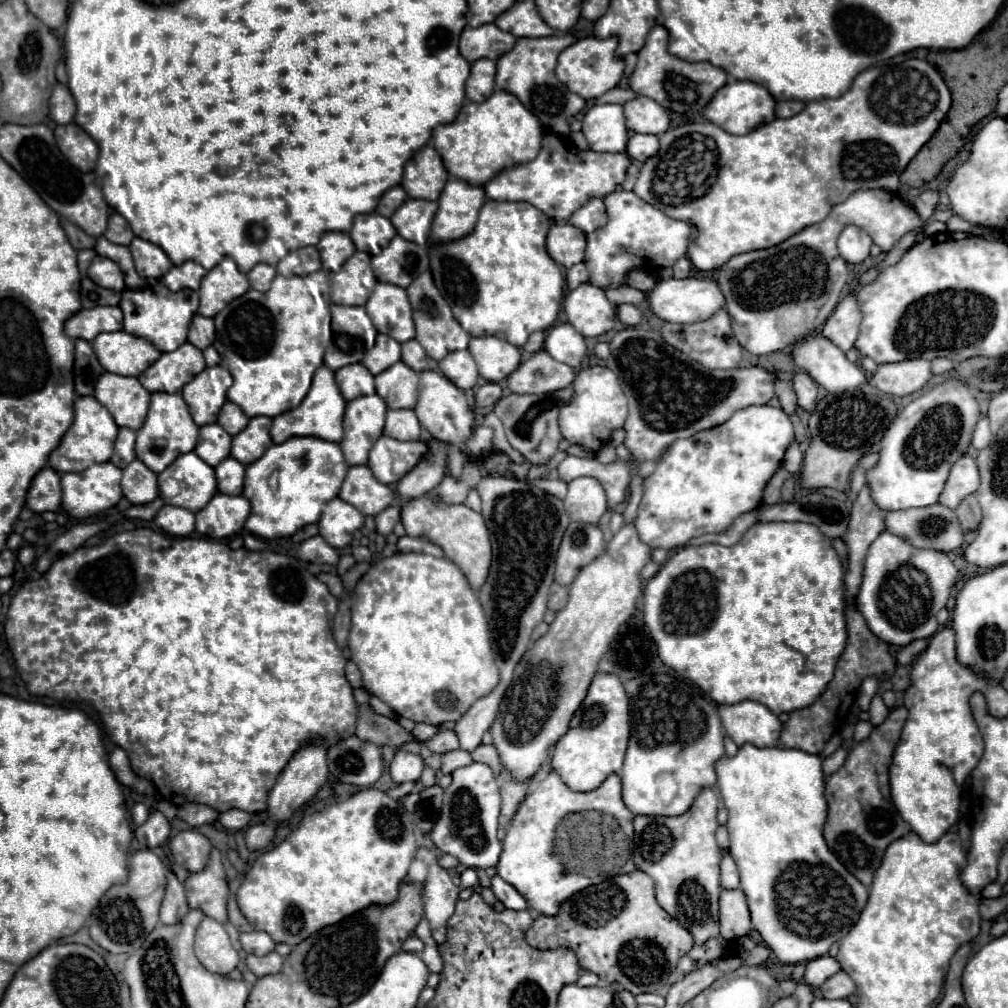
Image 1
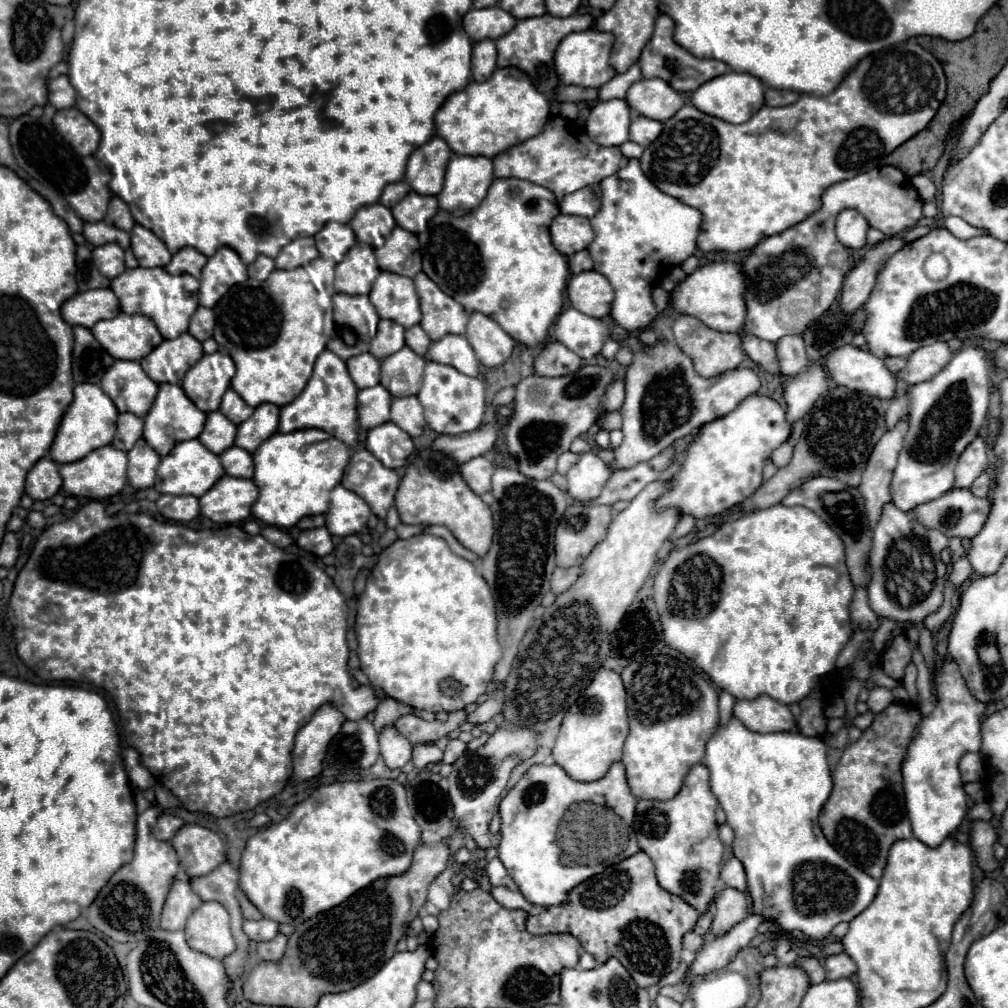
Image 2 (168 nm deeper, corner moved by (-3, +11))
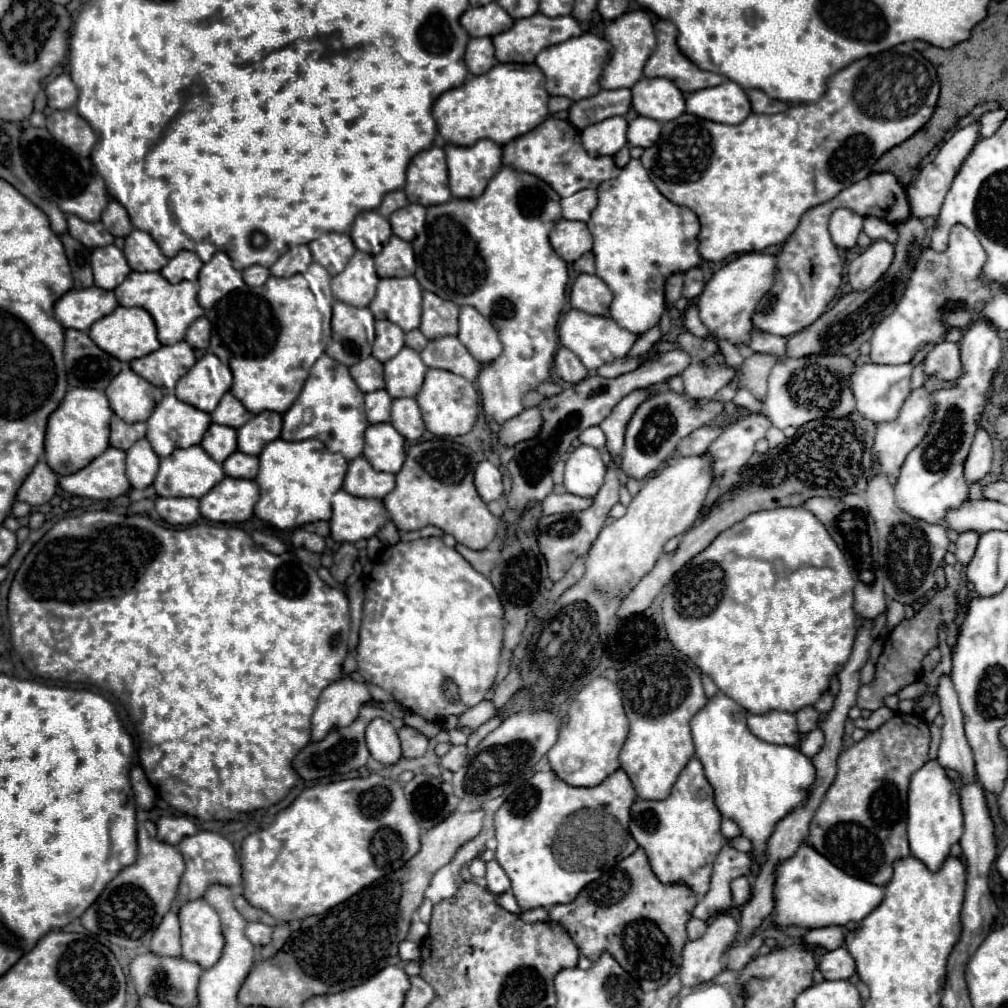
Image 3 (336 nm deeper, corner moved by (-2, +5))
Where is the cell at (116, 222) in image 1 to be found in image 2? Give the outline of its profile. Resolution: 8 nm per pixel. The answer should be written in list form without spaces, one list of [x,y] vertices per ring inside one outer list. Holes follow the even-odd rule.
[[[114,196],[110,200],[110,206],[108,206],[108,212],[106,212],[104,222],[106,224],[112,224],[112,226],[116,226],[120,230],[126,230],[126,232],[130,232],[134,228],[134,218],[132,218],[126,202],[120,200],[118,196]]]

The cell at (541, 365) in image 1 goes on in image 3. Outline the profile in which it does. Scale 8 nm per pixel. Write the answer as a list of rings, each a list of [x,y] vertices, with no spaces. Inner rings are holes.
[[[563,346],[555,354],[555,372],[559,378],[563,378],[569,384],[577,384],[589,374],[589,370],[581,364],[581,360]]]

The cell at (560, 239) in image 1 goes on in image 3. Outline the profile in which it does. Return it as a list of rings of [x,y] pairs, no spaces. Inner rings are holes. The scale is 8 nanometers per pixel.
[[[559,220],[549,234],[551,246],[567,262],[573,264],[577,258],[587,254],[593,248],[593,236],[585,222]]]

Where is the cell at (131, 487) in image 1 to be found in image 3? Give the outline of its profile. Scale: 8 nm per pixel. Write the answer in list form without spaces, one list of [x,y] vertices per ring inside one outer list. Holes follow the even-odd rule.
[[[143,438],[127,450],[127,480],[133,488],[147,488],[153,484],[159,470],[159,456],[153,452],[151,444]]]

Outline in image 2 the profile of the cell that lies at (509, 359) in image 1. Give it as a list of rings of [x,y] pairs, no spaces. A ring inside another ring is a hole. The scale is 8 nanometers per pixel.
[[[480,312],[468,314],[468,326],[464,336],[474,348],[476,358],[484,366],[504,364],[514,350],[514,340],[492,318]]]

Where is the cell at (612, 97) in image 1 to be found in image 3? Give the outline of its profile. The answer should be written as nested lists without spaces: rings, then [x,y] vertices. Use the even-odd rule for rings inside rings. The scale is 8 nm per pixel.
[[[551,96],[551,98],[549,98],[549,112],[555,114],[555,112],[559,112],[559,110],[569,110],[571,104],[573,104],[573,102],[571,102],[569,98],[565,98],[565,96]]]

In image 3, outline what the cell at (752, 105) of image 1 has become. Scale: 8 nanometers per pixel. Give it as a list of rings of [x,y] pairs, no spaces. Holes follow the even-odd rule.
[[[727,80],[719,86],[689,94],[687,112],[721,124],[741,124],[751,114],[751,102],[739,84]]]

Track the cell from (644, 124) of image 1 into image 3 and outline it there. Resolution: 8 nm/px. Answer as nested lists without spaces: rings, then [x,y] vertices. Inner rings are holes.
[[[641,78],[633,88],[633,108],[639,116],[669,122],[685,112],[681,90],[667,78]]]

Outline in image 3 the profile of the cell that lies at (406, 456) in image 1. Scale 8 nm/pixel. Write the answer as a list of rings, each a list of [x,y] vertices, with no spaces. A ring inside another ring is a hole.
[[[373,424],[365,430],[363,456],[375,470],[397,474],[405,462],[405,438],[391,424]]]

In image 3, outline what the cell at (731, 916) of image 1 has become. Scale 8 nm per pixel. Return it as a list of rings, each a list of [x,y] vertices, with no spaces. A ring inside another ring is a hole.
[[[729,912],[717,914],[699,940],[689,940],[683,948],[679,976],[683,986],[697,986],[713,980],[723,970],[725,950],[733,944],[739,926]]]

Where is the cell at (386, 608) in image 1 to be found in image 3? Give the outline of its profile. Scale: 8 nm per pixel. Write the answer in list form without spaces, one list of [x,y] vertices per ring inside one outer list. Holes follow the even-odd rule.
[[[419,538],[413,542],[397,542],[393,546],[385,548],[385,554],[381,550],[379,560],[371,572],[371,582],[365,590],[365,602],[363,602],[363,618],[359,628],[359,648],[357,648],[357,672],[371,684],[383,688],[389,692],[401,706],[409,708],[413,714],[423,716],[429,722],[443,722],[447,716],[459,716],[471,706],[485,700],[487,692],[491,690],[497,670],[499,670],[499,656],[503,646],[503,606],[501,600],[489,582],[487,576],[473,570],[473,566],[459,554],[455,548],[449,548],[443,544],[441,538]]]

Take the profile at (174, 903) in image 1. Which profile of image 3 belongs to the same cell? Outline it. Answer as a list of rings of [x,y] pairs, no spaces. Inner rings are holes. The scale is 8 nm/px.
[[[169,910],[151,938],[151,952],[159,954],[159,956],[179,956],[181,954],[179,938],[181,938],[179,916],[177,916],[177,912]]]

